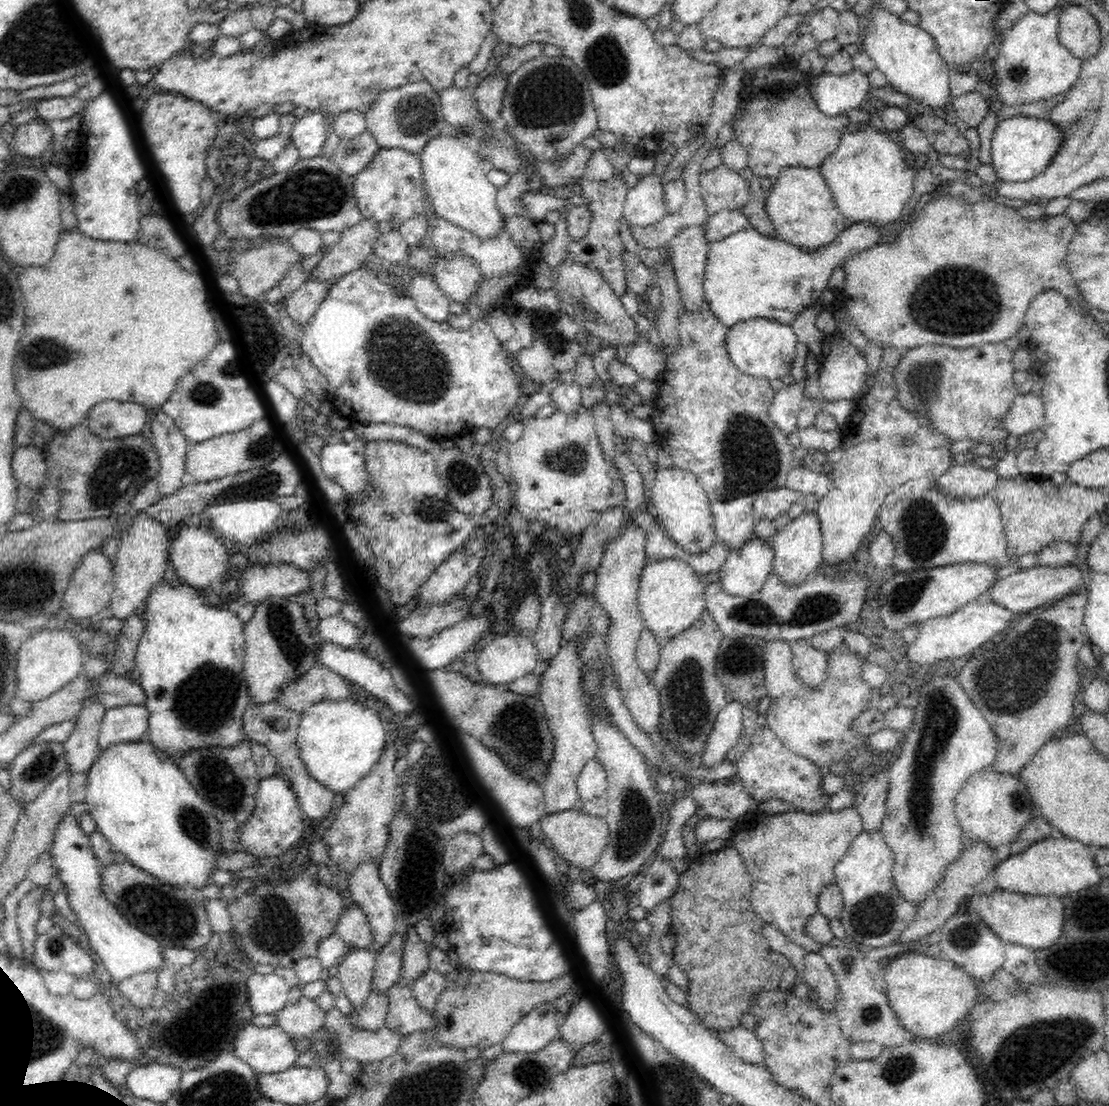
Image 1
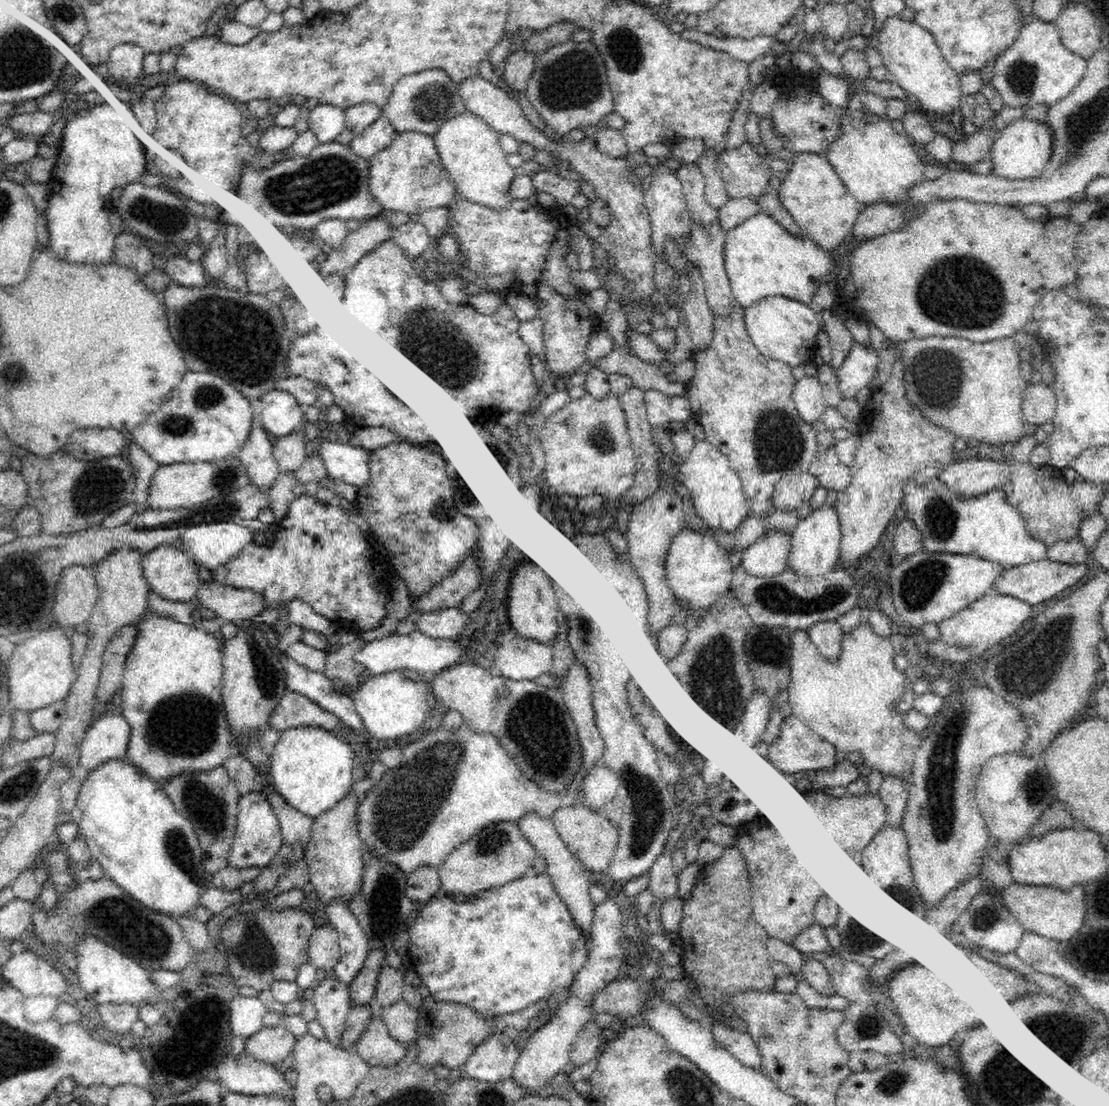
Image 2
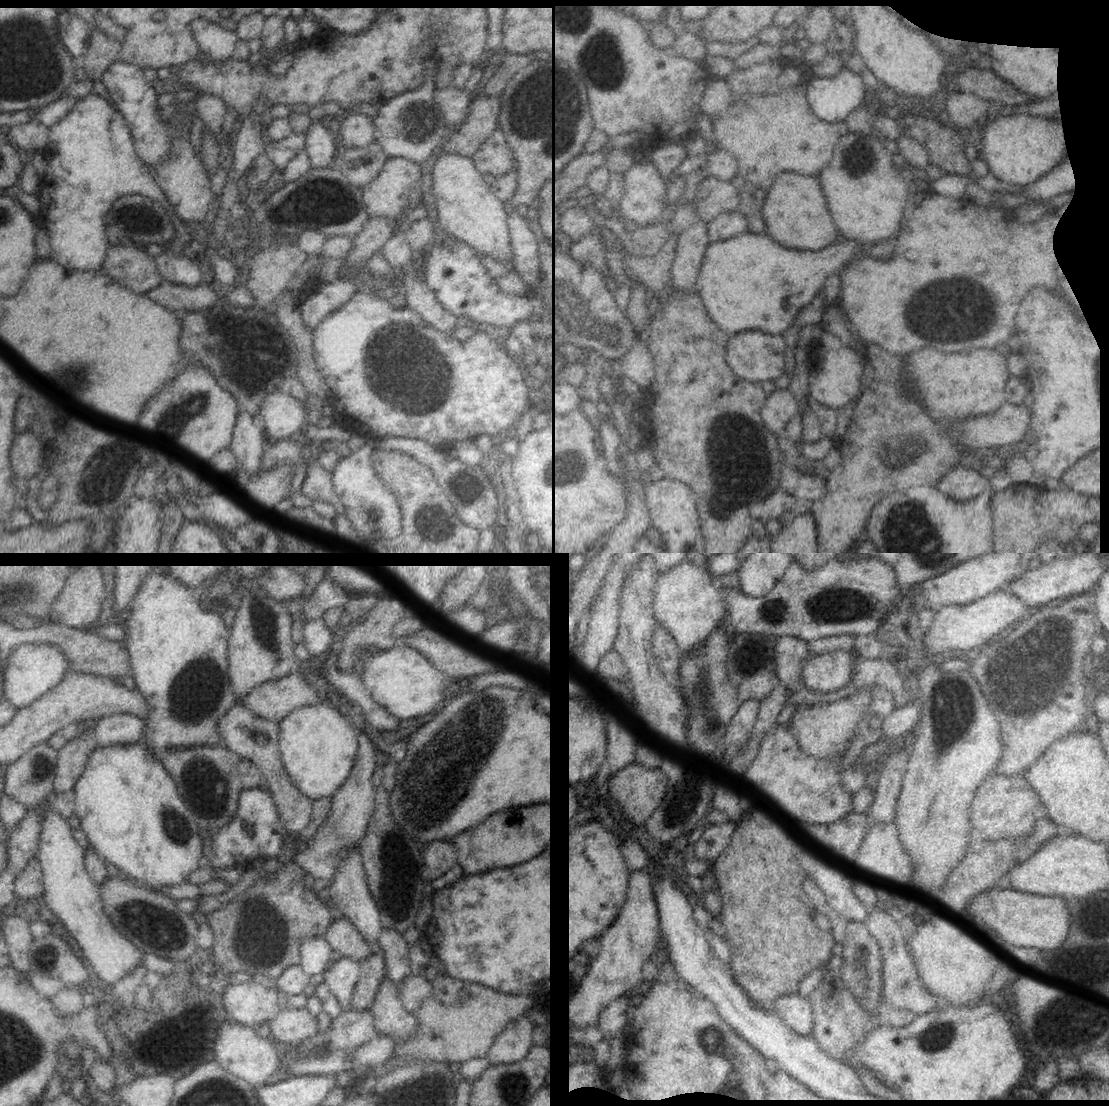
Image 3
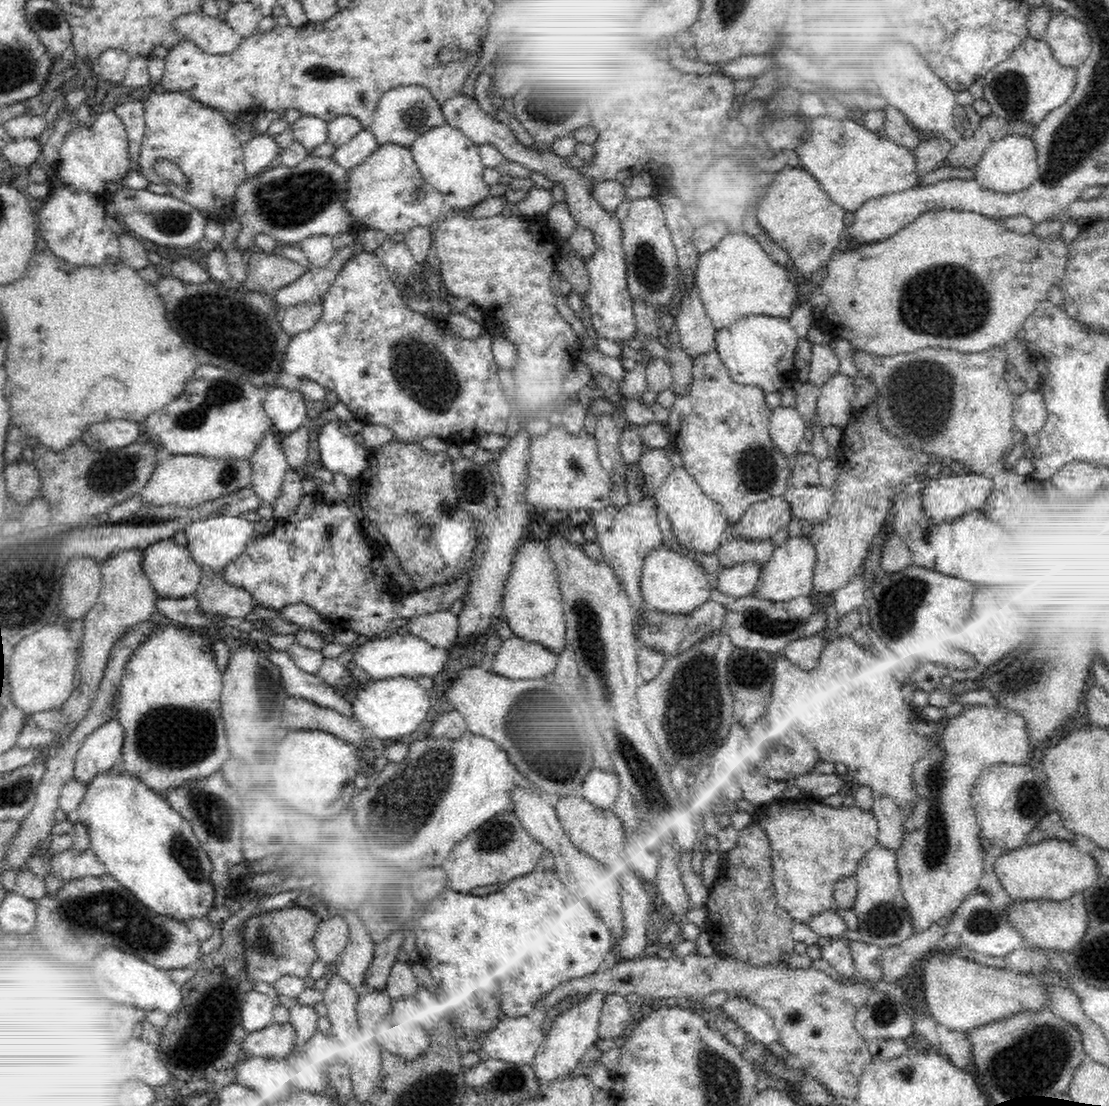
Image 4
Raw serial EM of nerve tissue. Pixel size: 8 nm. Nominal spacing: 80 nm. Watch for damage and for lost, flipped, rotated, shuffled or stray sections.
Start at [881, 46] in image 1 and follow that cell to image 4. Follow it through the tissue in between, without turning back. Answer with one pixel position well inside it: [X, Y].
[909, 86]

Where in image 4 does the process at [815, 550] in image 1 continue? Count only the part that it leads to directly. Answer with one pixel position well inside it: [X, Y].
[789, 576]

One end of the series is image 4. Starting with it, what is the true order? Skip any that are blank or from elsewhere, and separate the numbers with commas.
4, 2, 1, 3

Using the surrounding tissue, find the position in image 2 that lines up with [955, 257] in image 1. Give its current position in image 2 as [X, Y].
[963, 251]

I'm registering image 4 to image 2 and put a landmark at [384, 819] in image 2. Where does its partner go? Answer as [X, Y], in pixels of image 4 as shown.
[388, 814]

